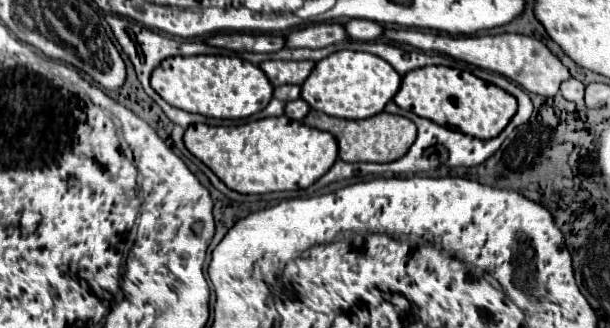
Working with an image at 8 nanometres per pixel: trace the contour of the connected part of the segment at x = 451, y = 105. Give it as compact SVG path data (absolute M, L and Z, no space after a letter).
M443 65L421 67L403 75L401 87L395 93L393 101L401 109L413 111L415 115L431 119L437 125L443 125L461 133L469 133L471 137L479 137L479 139L497 137L517 111L517 101L507 91L499 89L493 83L481 81L469 71L459 71L459 69L443 67Z

